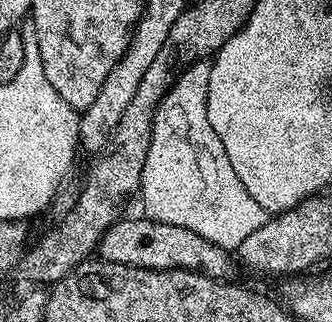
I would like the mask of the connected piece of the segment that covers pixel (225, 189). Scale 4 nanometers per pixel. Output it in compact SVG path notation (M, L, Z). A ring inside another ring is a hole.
M209 61L190 63L158 105L148 160L144 160L141 213L160 224L188 228L188 232L196 232L204 240L233 251L265 224L268 215L248 196L240 176L232 172L228 152L224 152L220 136L208 124L208 76L212 76Z

